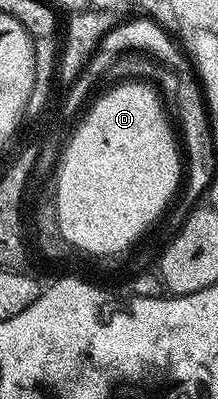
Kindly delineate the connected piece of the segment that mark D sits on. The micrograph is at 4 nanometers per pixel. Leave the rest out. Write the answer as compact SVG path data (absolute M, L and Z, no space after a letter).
M144 82L124 83L128 84L116 85L89 105L90 120L82 124L78 140L70 144L70 156L66 156L62 167L62 229L74 240L74 250L80 244L78 252L82 254L87 248L94 248L90 254L94 258L101 252L110 252L110 248L126 248L126 240L131 240L134 232L145 233L149 224L169 206L184 176L180 144L175 129L174 132L170 129L161 98L148 85L140 84Z

